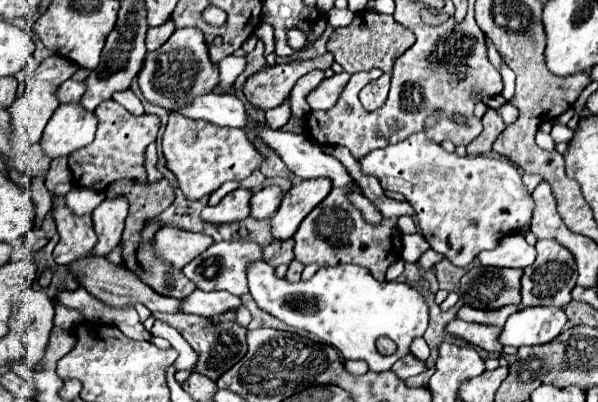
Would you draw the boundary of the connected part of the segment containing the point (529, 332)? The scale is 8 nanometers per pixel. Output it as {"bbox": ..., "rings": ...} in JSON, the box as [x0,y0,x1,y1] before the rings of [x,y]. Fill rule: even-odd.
{"bbox":[498,306,566,348],"rings":[[[550,306],[522,308],[506,320],[498,336],[498,342],[502,346],[514,346],[514,348],[546,344],[562,332],[564,324],[566,314],[560,308]]]}

